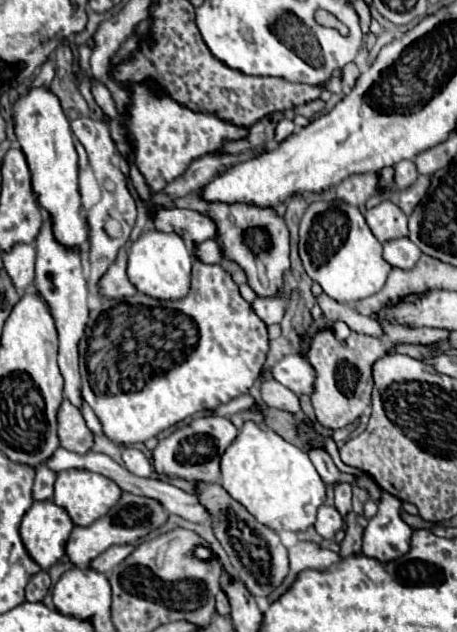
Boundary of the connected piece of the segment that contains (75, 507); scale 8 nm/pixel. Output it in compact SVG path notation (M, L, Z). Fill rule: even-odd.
M68 469L68 471L60 471L56 477L52 501L66 509L74 525L86 527L86 525L92 525L96 519L104 517L104 513L108 513L110 507L120 499L120 493L122 489L114 481L108 481L106 477L100 477L98 473Z

